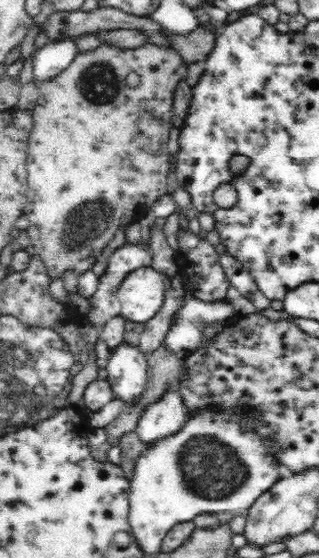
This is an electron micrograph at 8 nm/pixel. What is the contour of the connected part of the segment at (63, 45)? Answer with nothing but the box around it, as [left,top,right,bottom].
[32,38,78,83]

